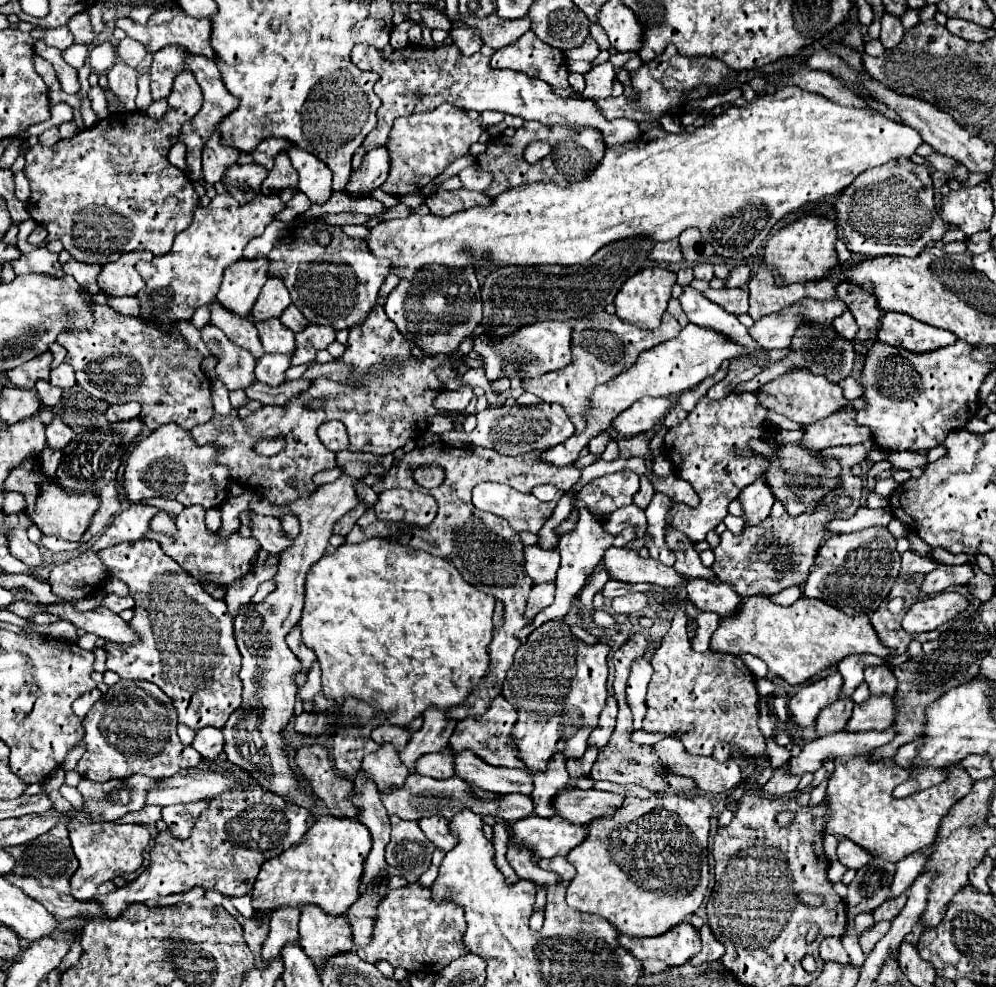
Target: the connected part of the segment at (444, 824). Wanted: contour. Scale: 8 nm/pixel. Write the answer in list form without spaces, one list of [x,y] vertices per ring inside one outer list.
[[[432,815],[428,819],[420,819],[420,827],[426,833],[426,837],[436,845],[436,849],[450,851],[454,847],[454,843],[458,843],[456,837],[450,833],[450,825],[444,817]]]

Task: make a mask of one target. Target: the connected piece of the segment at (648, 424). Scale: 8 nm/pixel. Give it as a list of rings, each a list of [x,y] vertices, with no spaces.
[[[640,399],[612,421],[612,429],[626,437],[646,433],[664,419],[670,405],[670,399]]]

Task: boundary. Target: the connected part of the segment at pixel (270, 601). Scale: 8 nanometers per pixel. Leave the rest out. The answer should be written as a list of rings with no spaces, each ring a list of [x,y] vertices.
[[[342,451],[336,453],[336,463],[342,469],[340,477],[334,483],[320,485],[312,495],[298,497],[290,505],[276,507],[270,505],[270,501],[260,494],[254,495],[250,501],[250,509],[258,515],[294,515],[300,521],[300,535],[294,539],[294,545],[284,551],[278,563],[278,575],[276,591],[270,593],[262,603],[250,603],[240,608],[238,617],[234,619],[234,633],[236,643],[242,653],[242,669],[240,679],[244,683],[242,691],[242,703],[240,707],[230,715],[228,723],[224,725],[222,733],[226,739],[224,751],[228,755],[228,761],[232,765],[248,771],[254,781],[270,793],[276,793],[284,797],[286,803],[292,803],[296,807],[304,807],[312,811],[316,805],[314,793],[302,791],[298,787],[298,777],[292,771],[288,763],[286,743],[282,739],[282,731],[286,729],[288,721],[292,719],[292,709],[296,703],[296,691],[298,685],[294,681],[294,675],[302,671],[302,663],[298,657],[288,649],[284,637],[290,633],[290,629],[300,621],[302,605],[304,605],[304,581],[314,563],[322,559],[322,555],[328,551],[330,535],[334,523],[352,511],[360,499],[356,495],[356,483],[364,479],[366,475],[384,475],[392,467],[394,455],[376,457],[362,451]]]

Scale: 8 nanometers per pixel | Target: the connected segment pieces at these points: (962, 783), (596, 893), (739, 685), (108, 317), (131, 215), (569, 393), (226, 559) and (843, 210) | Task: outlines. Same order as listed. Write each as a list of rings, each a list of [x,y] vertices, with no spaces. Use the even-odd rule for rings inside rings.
[[[850,757],[834,759],[834,763],[836,769],[828,781],[826,795],[830,815],[826,817],[824,831],[830,835],[842,835],[870,851],[870,855],[892,863],[898,863],[914,851],[932,845],[934,833],[938,833],[946,811],[950,811],[950,807],[972,789],[972,779],[966,771],[962,771],[962,767],[950,767],[948,779],[940,785],[904,799],[894,799],[894,787],[910,777],[910,771],[898,767],[892,759],[870,763],[866,757]]]
[[[664,795],[662,799],[634,799],[628,797],[626,803],[612,815],[612,819],[596,819],[594,823],[588,825],[588,837],[574,847],[568,853],[568,861],[576,867],[576,877],[570,881],[568,885],[568,893],[566,893],[566,901],[572,909],[576,911],[584,911],[584,913],[596,913],[600,917],[604,917],[610,925],[616,927],[618,933],[628,935],[628,937],[656,937],[662,935],[666,931],[670,931],[672,927],[676,927],[678,923],[686,921],[692,913],[696,913],[696,909],[702,905],[706,889],[708,889],[708,859],[706,859],[706,847],[708,847],[708,831],[710,831],[710,815],[712,815],[712,803],[704,797],[684,797],[684,795]]]
[[[678,611],[674,615],[672,627],[662,639],[662,645],[652,655],[650,663],[654,667],[654,675],[648,683],[648,695],[646,695],[648,713],[644,719],[644,731],[678,737],[690,755],[712,755],[714,745],[722,741],[730,743],[732,747],[736,747],[740,753],[746,753],[748,757],[764,755],[766,739],[758,729],[758,699],[760,697],[756,693],[754,675],[748,671],[744,661],[736,655],[722,655],[716,651],[696,653],[690,647],[690,641],[686,635],[684,611]]]
[[[94,301],[90,307],[94,315],[94,323],[90,327],[68,327],[56,339],[68,351],[64,363],[72,365],[76,371],[76,381],[82,389],[108,405],[138,401],[142,405],[142,423],[148,429],[176,423],[190,431],[192,427],[212,419],[212,381],[206,379],[206,373],[200,369],[202,353],[190,347],[178,329],[164,333],[138,317],[116,313],[108,305]],[[112,355],[130,357],[134,361],[124,361],[126,365],[102,365],[102,359]]]
[[[180,73],[168,97],[170,107],[160,121],[146,113],[118,113],[100,121],[90,129],[82,129],[70,139],[62,139],[52,147],[36,143],[26,151],[24,173],[30,179],[30,217],[48,231],[48,241],[62,241],[64,249],[76,259],[94,265],[106,265],[126,251],[144,249],[154,255],[166,255],[176,233],[184,231],[194,217],[200,197],[196,195],[186,173],[168,161],[170,147],[178,141],[182,123],[190,121],[202,107],[202,91],[190,73]]]
[[[600,311],[598,315],[586,315],[574,321],[574,327],[572,327],[570,365],[566,365],[562,371],[544,373],[538,379],[526,379],[522,381],[522,387],[534,393],[536,397],[540,397],[540,401],[560,403],[568,415],[576,415],[576,413],[582,415],[588,407],[590,391],[594,391],[596,385],[606,383],[606,379],[612,379],[614,375],[618,375],[618,371],[624,371],[626,367],[630,367],[630,363],[634,363],[634,359],[638,359],[642,351],[652,349],[662,341],[674,339],[678,333],[680,333],[680,325],[670,313],[662,317],[662,325],[656,331],[638,329],[618,319],[618,315],[608,315],[606,311]]]
[[[192,505],[192,507],[184,507],[182,513],[176,515],[174,523],[176,523],[176,533],[174,535],[166,535],[166,533],[156,533],[156,531],[146,531],[144,539],[152,539],[152,541],[158,541],[162,551],[176,559],[180,563],[180,567],[192,575],[194,579],[198,581],[212,581],[212,583],[218,583],[222,587],[230,585],[232,581],[244,577],[250,569],[252,569],[252,559],[256,555],[256,551],[260,549],[258,543],[248,537],[240,537],[238,533],[230,535],[228,539],[224,541],[218,541],[218,535],[208,531],[206,525],[204,525],[204,509],[198,507],[198,505]]]
[[[898,157],[890,159],[888,163],[866,169],[858,175],[834,201],[836,211],[836,229],[838,239],[842,239],[850,253],[860,257],[884,257],[884,255],[906,255],[916,257],[926,245],[936,243],[948,231],[948,223],[942,221],[936,213],[934,205],[934,187],[930,179],[930,171],[926,165],[914,165],[910,159]]]

